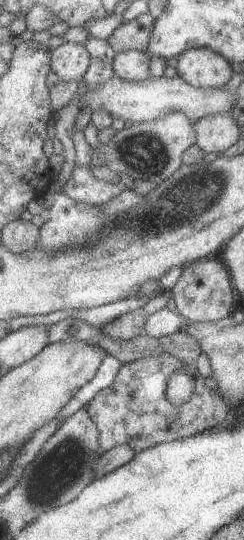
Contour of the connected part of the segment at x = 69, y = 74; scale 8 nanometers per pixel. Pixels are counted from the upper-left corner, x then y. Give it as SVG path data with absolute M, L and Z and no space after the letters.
M64 41L51 50L51 71L61 81L75 81L82 79L89 65L89 54L83 45Z

